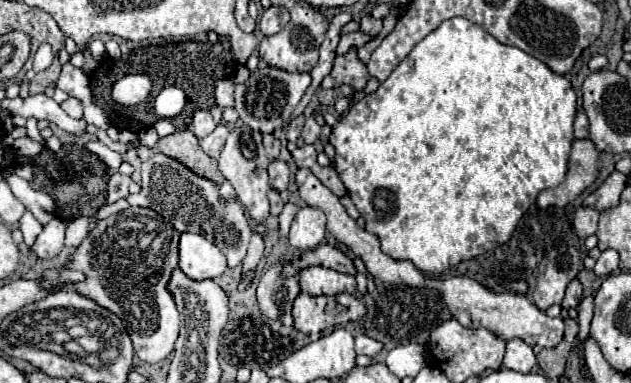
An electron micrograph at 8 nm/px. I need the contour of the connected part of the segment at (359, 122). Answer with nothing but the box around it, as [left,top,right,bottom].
[323,17,577,275]

